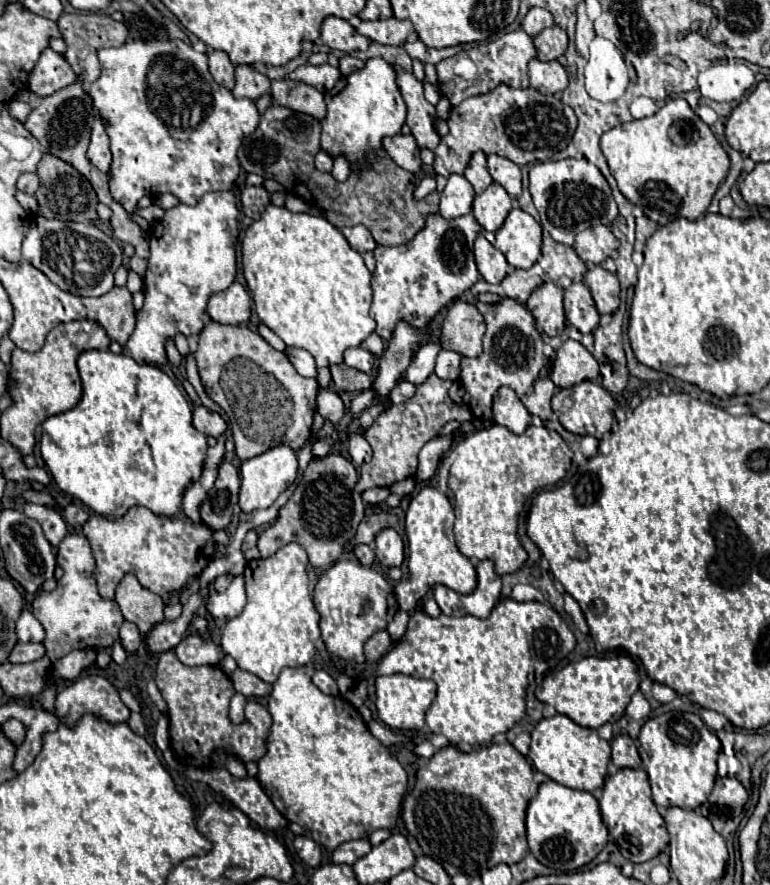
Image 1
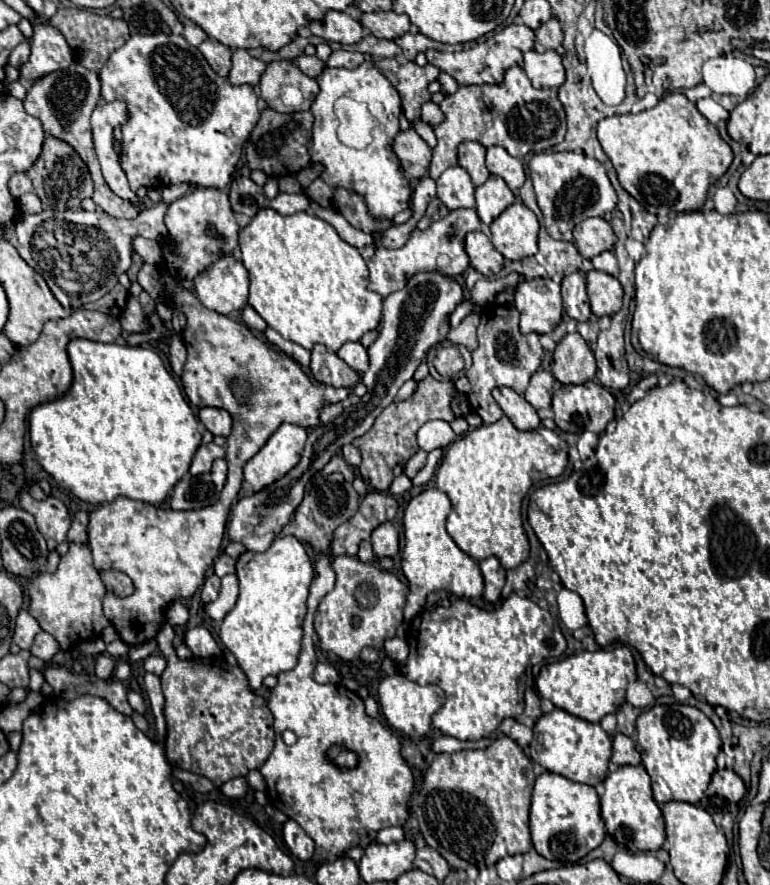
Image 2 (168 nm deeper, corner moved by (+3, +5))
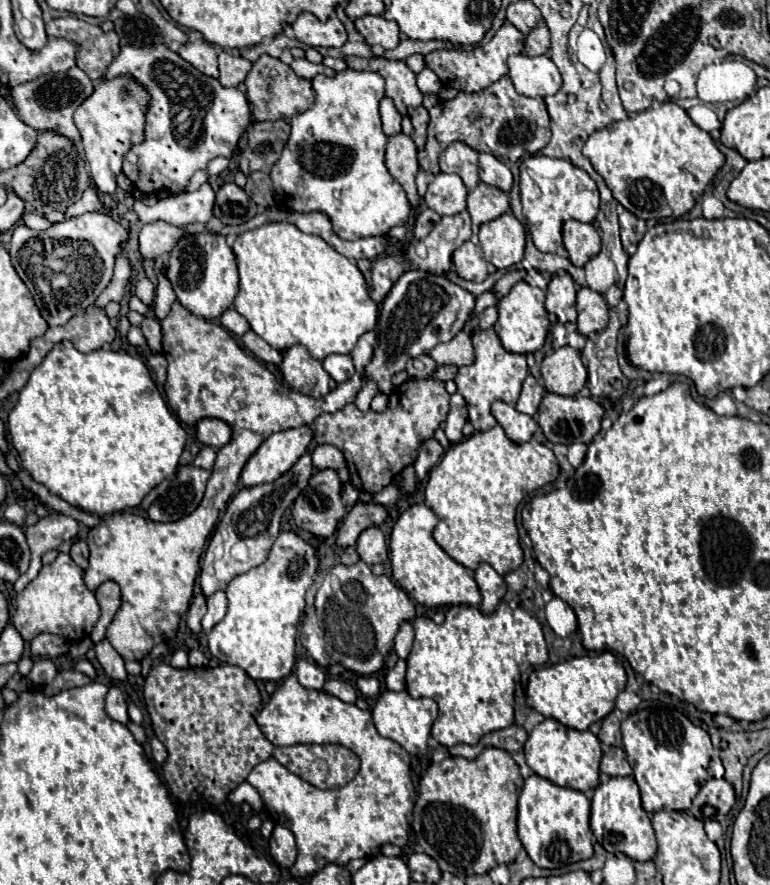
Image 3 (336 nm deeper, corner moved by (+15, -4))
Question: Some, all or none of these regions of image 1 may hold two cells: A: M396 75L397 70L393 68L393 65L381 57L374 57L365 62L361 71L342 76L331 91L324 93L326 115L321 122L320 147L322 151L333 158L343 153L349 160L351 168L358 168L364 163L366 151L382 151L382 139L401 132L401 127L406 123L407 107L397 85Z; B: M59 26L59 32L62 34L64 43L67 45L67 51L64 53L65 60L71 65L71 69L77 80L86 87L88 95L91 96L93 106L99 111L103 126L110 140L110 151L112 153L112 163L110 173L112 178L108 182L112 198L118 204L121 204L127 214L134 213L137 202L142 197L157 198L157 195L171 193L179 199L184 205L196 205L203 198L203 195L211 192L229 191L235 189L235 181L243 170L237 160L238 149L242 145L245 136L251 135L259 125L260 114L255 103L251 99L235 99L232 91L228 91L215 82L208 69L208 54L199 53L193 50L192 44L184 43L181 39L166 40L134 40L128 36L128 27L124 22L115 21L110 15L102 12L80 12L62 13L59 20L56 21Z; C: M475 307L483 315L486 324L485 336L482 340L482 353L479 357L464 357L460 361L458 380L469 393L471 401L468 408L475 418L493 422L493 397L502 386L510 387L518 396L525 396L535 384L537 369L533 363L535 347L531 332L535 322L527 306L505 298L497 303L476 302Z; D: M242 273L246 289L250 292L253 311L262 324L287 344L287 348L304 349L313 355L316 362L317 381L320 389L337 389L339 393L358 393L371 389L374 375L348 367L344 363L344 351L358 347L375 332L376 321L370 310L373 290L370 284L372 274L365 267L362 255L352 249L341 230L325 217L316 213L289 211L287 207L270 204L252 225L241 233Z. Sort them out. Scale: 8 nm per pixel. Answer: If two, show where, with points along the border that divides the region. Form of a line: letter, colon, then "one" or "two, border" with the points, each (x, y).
A: one
B: two, border (129, 37), (119, 45), (102, 47), (96, 52), (100, 72), (98, 77), (86, 88)
C: one
D: two, border (343, 363), (334, 364), (329, 369), (329, 376), (333, 386)

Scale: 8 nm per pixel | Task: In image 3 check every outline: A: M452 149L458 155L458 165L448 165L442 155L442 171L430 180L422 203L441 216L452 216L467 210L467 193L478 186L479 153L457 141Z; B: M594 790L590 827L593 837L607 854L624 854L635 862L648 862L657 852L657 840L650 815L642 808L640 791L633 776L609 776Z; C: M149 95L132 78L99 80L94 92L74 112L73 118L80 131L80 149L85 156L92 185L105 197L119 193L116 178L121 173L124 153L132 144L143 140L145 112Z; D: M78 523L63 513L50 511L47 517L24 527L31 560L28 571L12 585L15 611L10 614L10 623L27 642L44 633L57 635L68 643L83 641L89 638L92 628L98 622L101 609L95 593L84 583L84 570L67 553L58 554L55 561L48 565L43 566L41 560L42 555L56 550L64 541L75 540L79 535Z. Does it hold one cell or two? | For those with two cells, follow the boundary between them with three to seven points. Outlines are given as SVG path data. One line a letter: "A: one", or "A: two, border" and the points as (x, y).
A: two, border (446, 173), (455, 173), (469, 191)
B: one
C: one
D: two, border (43, 566), (21, 590), (14, 593)

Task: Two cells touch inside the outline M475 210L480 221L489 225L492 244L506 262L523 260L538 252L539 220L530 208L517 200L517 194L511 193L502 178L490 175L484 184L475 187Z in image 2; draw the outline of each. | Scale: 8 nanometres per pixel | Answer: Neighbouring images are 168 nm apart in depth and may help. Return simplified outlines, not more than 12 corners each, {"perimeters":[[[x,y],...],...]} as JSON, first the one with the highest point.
{"perimeters":[[[490,175],[475,187],[475,210],[491,224],[517,199]],[[516,199],[489,224],[506,262],[538,252],[536,214]]]}

